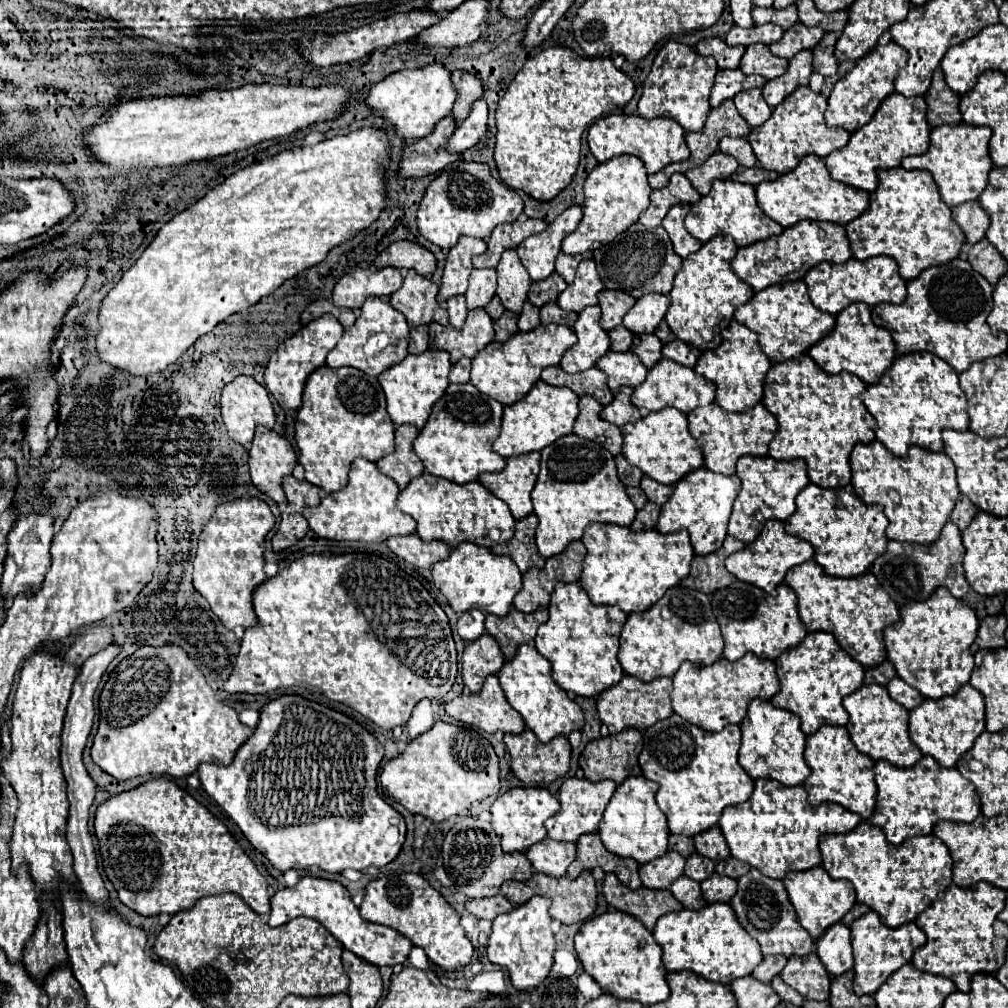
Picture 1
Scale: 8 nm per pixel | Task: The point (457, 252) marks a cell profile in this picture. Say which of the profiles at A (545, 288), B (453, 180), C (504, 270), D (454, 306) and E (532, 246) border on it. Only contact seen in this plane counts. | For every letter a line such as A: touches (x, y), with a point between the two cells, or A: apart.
A: apart
B: touches (470, 236)
C: apart
D: touches (453, 296)
E: apart

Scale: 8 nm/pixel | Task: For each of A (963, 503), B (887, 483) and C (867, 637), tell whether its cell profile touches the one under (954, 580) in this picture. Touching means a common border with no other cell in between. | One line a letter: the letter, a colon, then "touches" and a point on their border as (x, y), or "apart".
A: touches (956, 525)
B: touches (920, 543)
C: touches (883, 588)

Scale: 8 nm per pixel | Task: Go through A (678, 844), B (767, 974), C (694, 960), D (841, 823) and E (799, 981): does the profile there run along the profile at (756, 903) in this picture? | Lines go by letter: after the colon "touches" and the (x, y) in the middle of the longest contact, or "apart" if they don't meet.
A: apart
B: touches (777, 954)
C: touches (745, 930)
D: touches (766, 874)
E: touches (801, 956)

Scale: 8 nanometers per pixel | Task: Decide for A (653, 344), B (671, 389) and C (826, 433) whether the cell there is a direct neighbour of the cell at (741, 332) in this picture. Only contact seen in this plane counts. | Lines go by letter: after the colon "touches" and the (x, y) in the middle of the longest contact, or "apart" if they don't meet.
A: apart
B: touches (708, 380)
C: touches (763, 382)

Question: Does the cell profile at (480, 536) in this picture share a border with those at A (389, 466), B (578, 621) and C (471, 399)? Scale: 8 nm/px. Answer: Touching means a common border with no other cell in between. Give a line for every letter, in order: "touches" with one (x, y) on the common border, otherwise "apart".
A: touches (410, 480)
B: apart
C: touches (448, 479)

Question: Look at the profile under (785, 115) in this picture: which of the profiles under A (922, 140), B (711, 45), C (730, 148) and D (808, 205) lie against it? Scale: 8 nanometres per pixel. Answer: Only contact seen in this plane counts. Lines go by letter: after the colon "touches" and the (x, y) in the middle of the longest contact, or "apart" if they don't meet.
A: touches (840, 147)
B: apart
C: touches (752, 149)
D: touches (799, 160)

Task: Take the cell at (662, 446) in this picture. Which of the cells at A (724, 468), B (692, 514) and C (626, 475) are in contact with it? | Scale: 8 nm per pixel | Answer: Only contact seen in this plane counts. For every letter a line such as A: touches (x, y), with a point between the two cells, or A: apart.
A: touches (694, 439)
B: touches (688, 472)
C: touches (632, 464)

